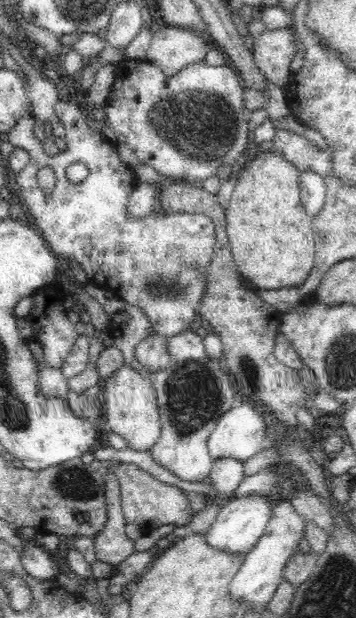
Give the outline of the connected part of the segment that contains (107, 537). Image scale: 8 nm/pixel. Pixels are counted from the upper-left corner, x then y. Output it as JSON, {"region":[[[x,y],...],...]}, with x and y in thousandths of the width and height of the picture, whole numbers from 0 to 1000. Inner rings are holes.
{"region":[[[320,764],[292,767],[303,838],[298,851],[258,869],[270,903],[329,916],[379,892],[376,875],[351,864],[337,785]]]}

